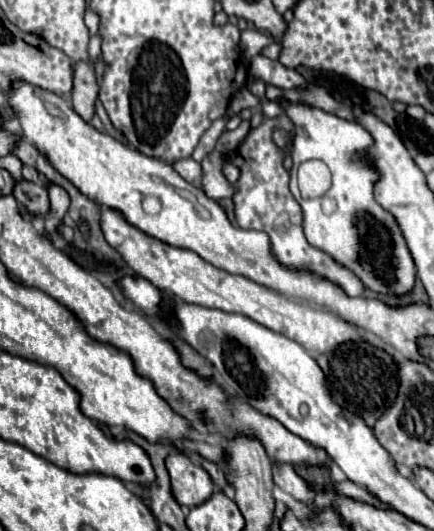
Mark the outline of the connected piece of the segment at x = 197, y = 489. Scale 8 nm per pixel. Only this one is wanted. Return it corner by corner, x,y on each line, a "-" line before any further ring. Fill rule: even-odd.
171,453
165,459
165,467
171,477
171,493
181,507
195,507
211,497
213,481
209,473
193,465
183,453

